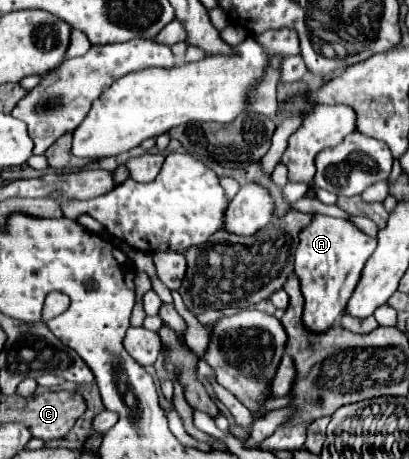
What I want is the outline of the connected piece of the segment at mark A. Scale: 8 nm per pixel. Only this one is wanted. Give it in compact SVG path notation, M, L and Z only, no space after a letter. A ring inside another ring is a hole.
M316 214L310 226L300 232L300 244L296 250L294 274L300 280L304 294L304 326L312 332L324 332L342 316L368 256L376 248L376 238L358 230L352 222L332 216Z

